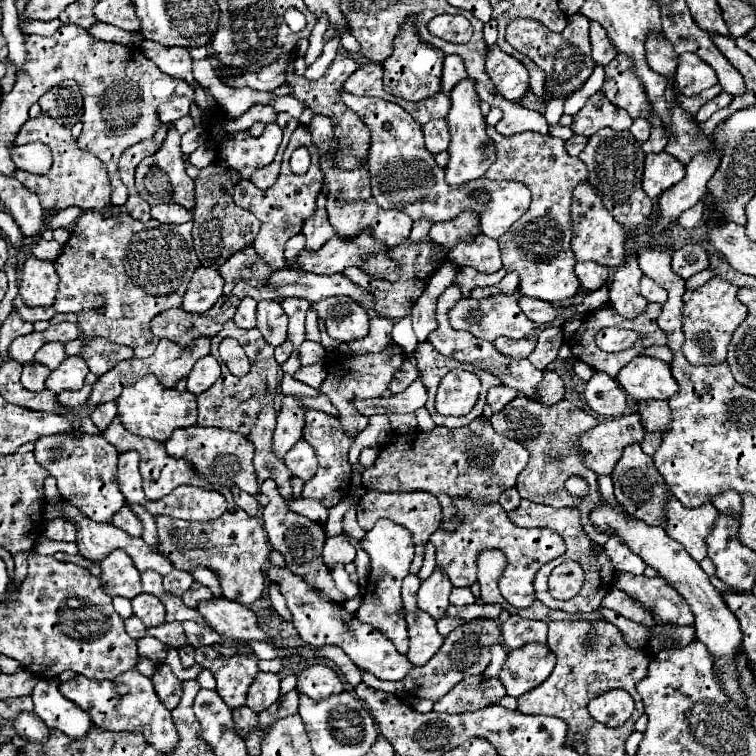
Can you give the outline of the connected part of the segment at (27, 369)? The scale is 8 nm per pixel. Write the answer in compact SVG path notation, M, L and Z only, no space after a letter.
M24 364L24 370L22 370L22 386L30 392L42 392L46 390L44 382L48 378L50 370L42 364Z

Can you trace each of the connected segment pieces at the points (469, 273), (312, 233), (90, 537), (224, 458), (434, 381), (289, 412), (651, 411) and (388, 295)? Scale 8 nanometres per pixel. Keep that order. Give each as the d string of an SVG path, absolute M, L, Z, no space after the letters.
M464 266L464 268L460 268L458 274L456 274L456 282L458 282L462 294L468 296L472 288L496 284L496 282L500 282L504 276L506 276L506 268L504 268L504 266L502 266L498 272L492 272L492 274L484 274L484 272L478 272L476 268Z
M324 192L318 194L316 214L312 218L308 218L308 222L304 222L302 234L306 236L306 250L318 250L320 246L324 246L324 242L328 242L336 234L328 222L326 194Z
M62 502L62 504L58 504L58 506L50 506L50 504L46 506L46 510L44 510L44 518L46 518L46 520L52 520L52 518L56 518L56 516L64 516L64 518L68 518L70 522L76 524L76 528L78 528L76 544L78 544L78 548L80 548L80 554L82 554L84 558L88 558L88 560L100 562L100 558L105 558L112 552L112 550L122 548L124 552L130 554L130 558L134 560L134 564L140 572L144 572L146 568L148 568L148 570L152 568L152 570L156 570L156 572L165 576L174 570L174 564L168 562L166 556L156 554L156 552L148 552L148 554L146 554L146 542L144 542L142 538L134 538L134 536L126 534L124 530L116 528L114 524L92 522L90 518L84 518L84 514L80 514L80 510L76 510L76 506L68 506L68 502Z
M200 426L178 428L172 432L172 436L166 440L164 446L168 454L176 458L182 456L194 462L196 470L200 470L200 474L206 474L206 480L212 484L220 484L228 488L238 486L240 490L248 494L258 492L258 480L256 480L254 464L252 464L252 456L254 456L252 442L248 442L248 438L240 432L232 432L224 428L200 428Z
M430 342L418 344L414 356L416 356L416 360L418 360L418 370L420 370L421 378L424 378L426 390L428 390L426 408L428 408L428 412L430 412L434 424L438 424L438 426L446 426L446 416L442 416L442 414L436 412L434 400L436 400L438 385L440 384L442 377L449 372L450 367L474 372L480 378L482 387L478 402L476 402L476 406L472 408L472 412L464 416L466 422L472 422L472 418L476 418L476 416L482 414L482 408L484 408L484 404L486 404L486 392L488 392L488 388L500 384L500 380L498 380L496 376L492 376L491 373L482 371L476 366L458 362L458 360L454 360L454 358L444 358L440 352L436 352L436 348L434 348Z
M284 398L278 414L278 424L272 438L272 452L276 458L284 458L286 452L300 440L302 430L302 408L296 398Z
M638 402L638 414L646 432L668 432L672 424L672 410L668 402Z
M430 238L422 240L422 242L404 242L404 244L398 244L394 248L388 250L388 256L400 266L400 278L396 282L388 282L388 280L382 280L382 278L374 278L370 276L368 272L364 272L362 268L358 266L352 266L348 270L344 270L342 274L346 274L348 278L352 278L352 282L356 282L358 286L364 286L364 290L372 292L376 296L376 306L374 310L380 314L380 316L386 316L386 318L392 318L392 320L398 320L402 318L408 308L420 298L420 294L424 292L428 280L432 274L428 274L428 242L432 242Z

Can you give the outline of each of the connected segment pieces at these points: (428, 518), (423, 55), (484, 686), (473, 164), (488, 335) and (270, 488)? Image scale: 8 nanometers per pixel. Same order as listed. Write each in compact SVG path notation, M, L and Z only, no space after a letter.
M367 490L366 494L360 498L358 508L360 508L358 510L358 524L366 532L374 526L374 522L378 518L388 518L388 520L392 520L396 524L406 526L412 532L414 544L416 544L416 554L414 554L414 560L412 560L412 566L410 566L410 574L416 574L420 570L420 566L423 565L424 546L426 546L430 534L440 526L440 520L442 520L442 508L440 508L438 498L434 494L430 494L430 492L424 492L424 490L392 493Z
M406 18L394 38L392 54L384 60L384 90L400 96L410 102L418 102L424 98L430 98L442 90L442 60L444 52L438 48L432 48L432 44L422 42L418 34L418 22L414 18Z
M476 676L466 678L458 686L454 686L444 698L440 698L434 704L434 712L448 712L448 714L460 714L460 712L474 712L484 706L496 704L500 698L506 696L506 690L498 678L490 676Z
M472 78L460 80L450 92L450 102L452 106L446 120L452 130L452 142L448 146L450 162L446 166L446 178L448 184L458 186L486 174L486 170L496 162L496 146L494 140L486 134L486 122L480 112L480 98L476 94L476 80Z
M516 288L514 292L502 292L502 294L494 294L482 300L474 300L474 298L462 298L456 306L450 308L448 318L452 328L456 330L466 330L482 340L496 340L498 336L506 336L506 338L528 338L536 332L536 324L532 320L526 318L526 314L520 310L518 300L522 298L520 288Z
M267 479L260 486L260 492L264 495L268 495L270 498L270 504L262 510L262 522L264 522L264 528L268 532L268 540L272 544L274 550L278 550L284 560L286 560L286 566L304 578L304 582L308 582L310 586L318 588L318 590L324 590L324 594L328 598L332 598L334 602L342 602L346 600L344 594L340 594L334 586L334 580L330 576L330 570L324 566L322 562L322 546L324 546L324 540L326 540L326 534L324 534L324 528L300 514L294 514L286 508L286 504L282 502L282 496L280 496L278 487L274 480Z

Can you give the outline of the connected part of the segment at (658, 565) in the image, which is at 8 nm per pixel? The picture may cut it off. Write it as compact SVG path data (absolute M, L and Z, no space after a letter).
M602 504L600 508L592 510L590 514L592 522L596 522L596 526L600 526L600 530L604 530L606 534L612 534L614 530L620 532L620 536L624 538L624 542L636 550L636 554L640 554L640 558L652 566L666 582L670 582L690 604L694 616L696 616L696 638L708 648L712 660L714 660L714 672L716 672L716 680L722 686L722 690L728 694L728 698L732 698L732 702L744 710L746 714L750 714L750 708L746 706L746 694L740 688L740 672L738 672L738 654L740 654L740 646L742 646L742 630L738 620L734 618L734 614L728 610L728 606L724 604L724 600L720 598L720 592L712 586L710 578L702 572L702 568L698 566L696 560L690 558L690 554L684 550L684 546L676 540L672 540L664 528L660 526L648 526L632 516L622 516L618 514L614 508L610 508L608 504Z

